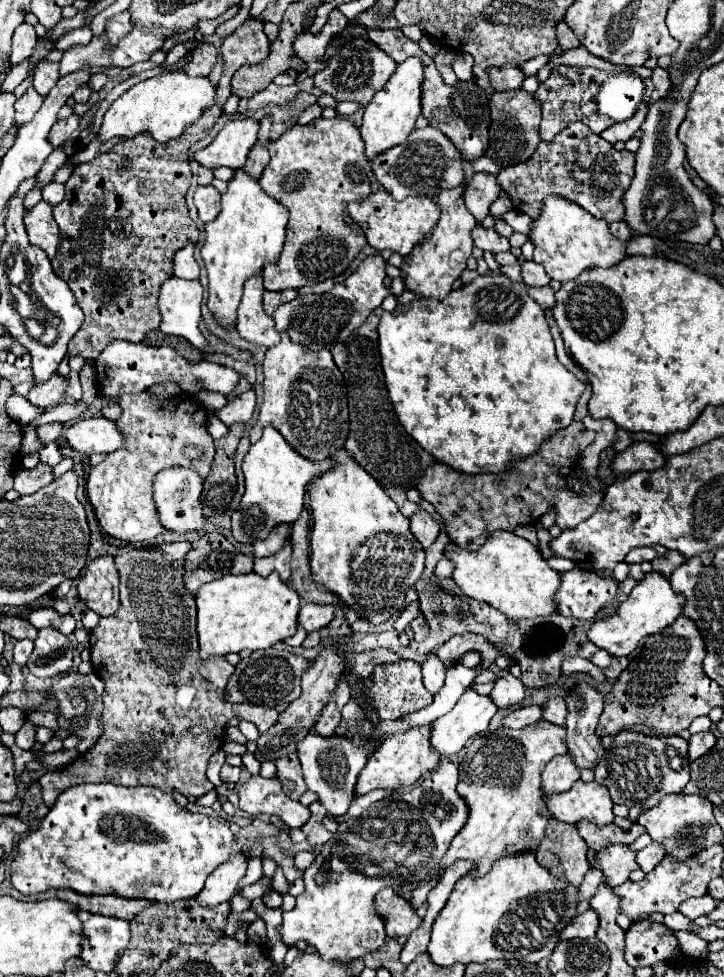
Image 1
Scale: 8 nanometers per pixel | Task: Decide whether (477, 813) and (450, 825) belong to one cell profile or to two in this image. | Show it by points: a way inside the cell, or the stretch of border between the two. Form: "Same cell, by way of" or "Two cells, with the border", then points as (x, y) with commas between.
Two cells, with the border (439, 863), (448, 852), (452, 839), (462, 830), (464, 823), (467, 823), (467, 803), (464, 801), (463, 796), (456, 791), (459, 778)

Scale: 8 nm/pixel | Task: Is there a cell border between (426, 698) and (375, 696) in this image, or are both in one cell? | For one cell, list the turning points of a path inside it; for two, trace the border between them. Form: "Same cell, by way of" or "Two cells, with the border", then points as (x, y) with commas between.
Same cell, by way of (403, 686), (384, 697)

